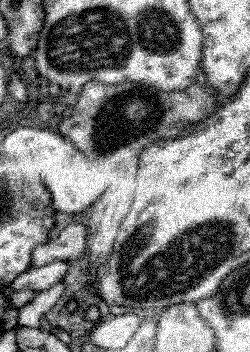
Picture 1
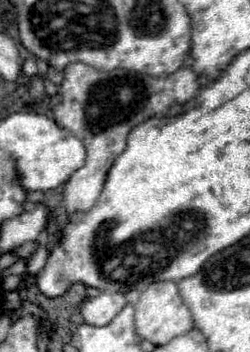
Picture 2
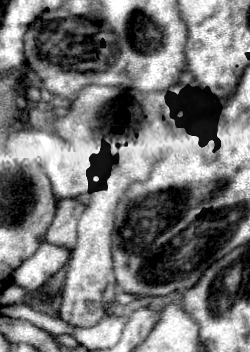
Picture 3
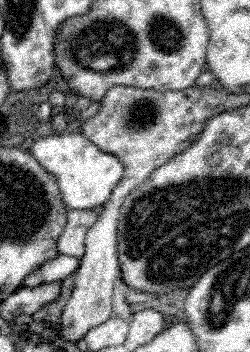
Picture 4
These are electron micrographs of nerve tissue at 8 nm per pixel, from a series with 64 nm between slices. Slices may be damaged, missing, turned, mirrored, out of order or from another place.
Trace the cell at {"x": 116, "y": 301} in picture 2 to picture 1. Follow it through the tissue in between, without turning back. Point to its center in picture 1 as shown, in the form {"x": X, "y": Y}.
{"x": 114, "y": 334}

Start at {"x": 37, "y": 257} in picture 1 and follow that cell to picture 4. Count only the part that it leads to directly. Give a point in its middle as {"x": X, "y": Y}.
{"x": 72, "y": 242}

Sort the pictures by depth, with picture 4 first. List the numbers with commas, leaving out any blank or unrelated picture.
4, 3, 1, 2

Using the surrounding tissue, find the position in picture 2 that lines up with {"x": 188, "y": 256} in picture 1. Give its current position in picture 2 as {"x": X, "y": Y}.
{"x": 171, "y": 236}

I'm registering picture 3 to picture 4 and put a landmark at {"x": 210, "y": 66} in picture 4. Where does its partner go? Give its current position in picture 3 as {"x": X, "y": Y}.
{"x": 190, "y": 65}

